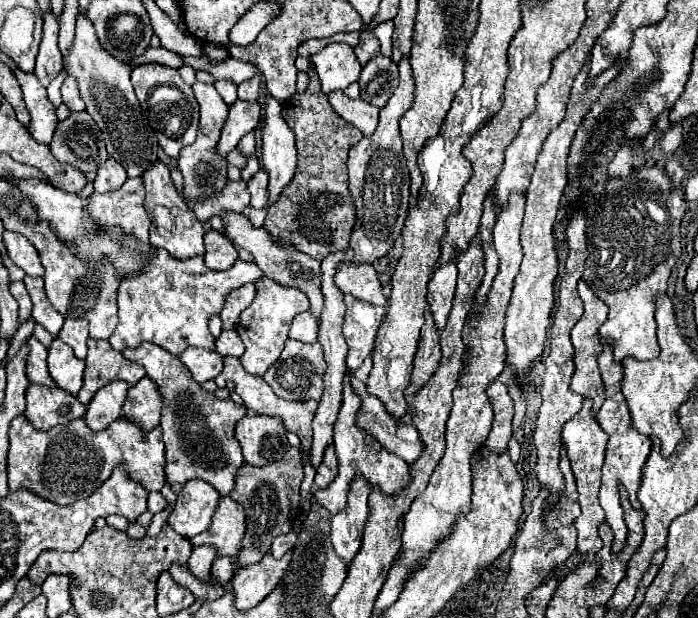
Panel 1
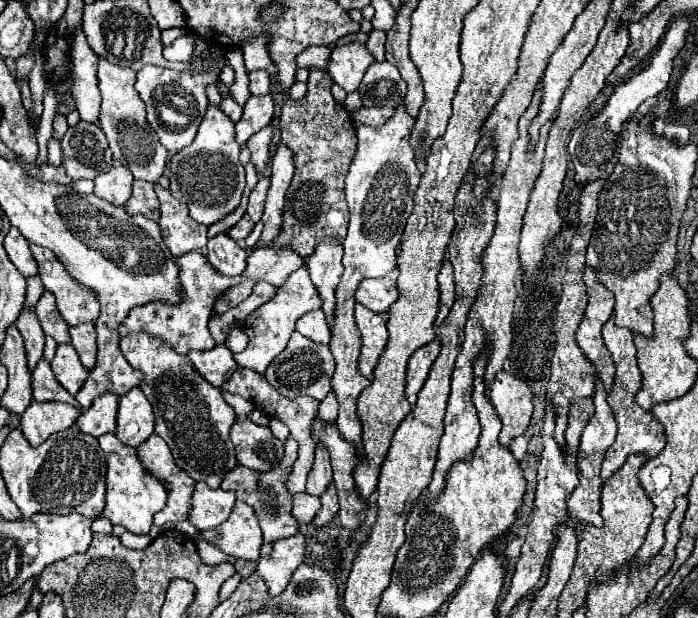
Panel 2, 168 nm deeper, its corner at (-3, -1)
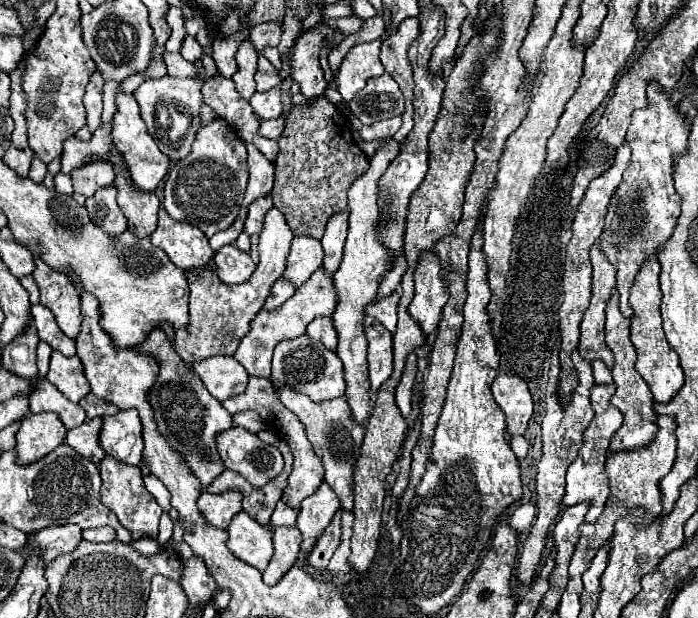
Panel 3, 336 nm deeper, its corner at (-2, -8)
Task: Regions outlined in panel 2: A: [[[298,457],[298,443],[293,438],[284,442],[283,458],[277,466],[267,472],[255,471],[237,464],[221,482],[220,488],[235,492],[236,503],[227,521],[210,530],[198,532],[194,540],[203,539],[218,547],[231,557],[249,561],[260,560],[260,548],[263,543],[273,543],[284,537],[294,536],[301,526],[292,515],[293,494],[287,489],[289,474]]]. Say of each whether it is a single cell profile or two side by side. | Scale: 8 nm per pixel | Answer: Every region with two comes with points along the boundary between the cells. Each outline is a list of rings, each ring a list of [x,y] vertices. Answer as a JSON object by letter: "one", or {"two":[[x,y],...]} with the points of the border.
{"A":{"two":[[236,500],[242,500],[252,509],[264,542]]}}

